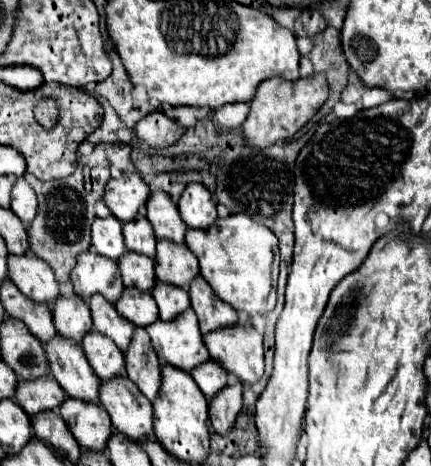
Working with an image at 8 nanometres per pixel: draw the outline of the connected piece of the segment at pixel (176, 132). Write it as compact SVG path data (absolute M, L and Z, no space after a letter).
M152 112L136 124L136 134L154 148L170 146L184 134L184 126L168 118L164 112Z

